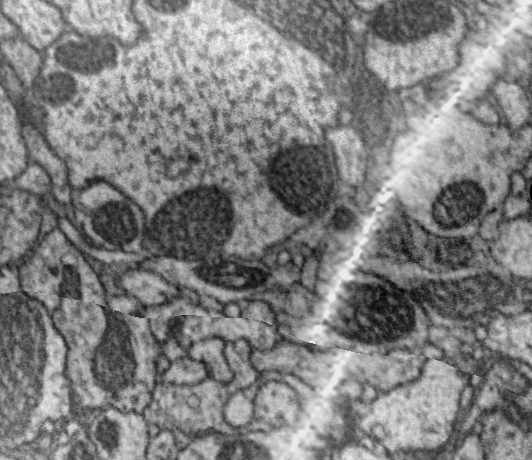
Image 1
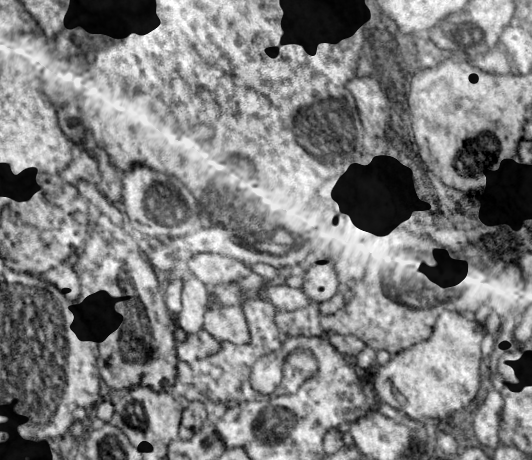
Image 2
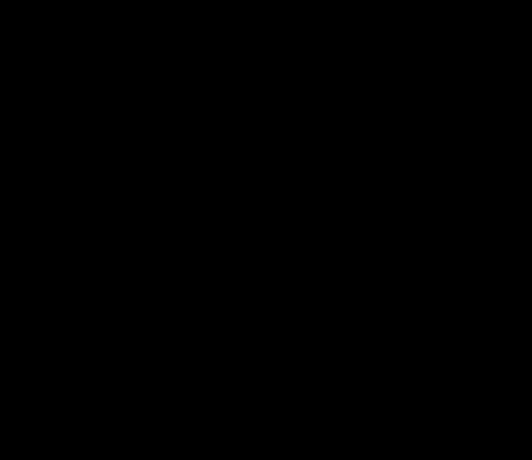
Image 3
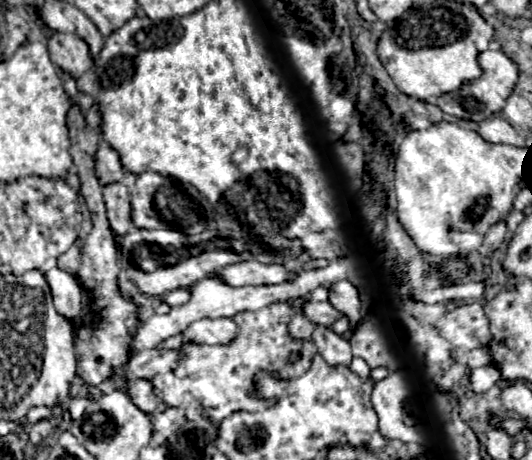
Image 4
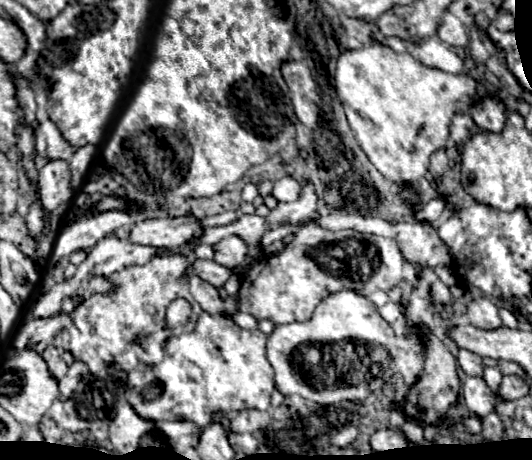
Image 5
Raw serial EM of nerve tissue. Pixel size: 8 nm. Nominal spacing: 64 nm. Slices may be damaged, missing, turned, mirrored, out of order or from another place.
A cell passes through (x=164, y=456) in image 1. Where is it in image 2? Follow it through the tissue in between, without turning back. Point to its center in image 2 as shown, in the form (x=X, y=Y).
(x=196, y=414)

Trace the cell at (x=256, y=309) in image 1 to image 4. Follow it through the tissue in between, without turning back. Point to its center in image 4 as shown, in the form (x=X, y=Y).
(x=344, y=295)

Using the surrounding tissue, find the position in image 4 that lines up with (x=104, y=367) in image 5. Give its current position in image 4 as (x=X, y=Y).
(x=203, y=413)

